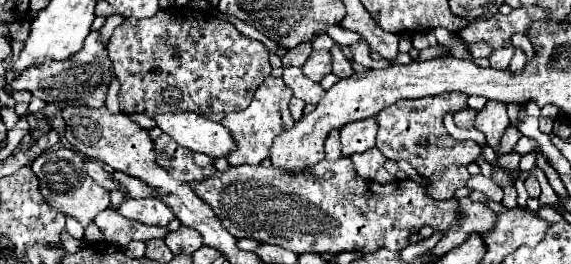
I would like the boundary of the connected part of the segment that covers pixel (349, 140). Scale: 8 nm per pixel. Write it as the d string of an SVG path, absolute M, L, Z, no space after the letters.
M369 117L365 121L355 121L353 125L341 127L341 147L343 155L349 157L353 153L363 153L375 145L377 135L377 119Z

